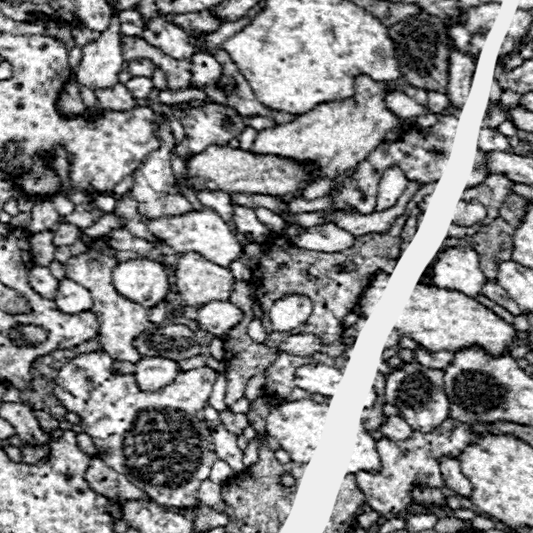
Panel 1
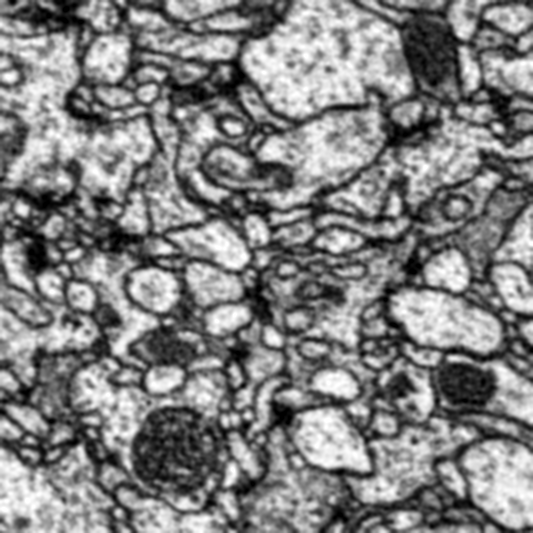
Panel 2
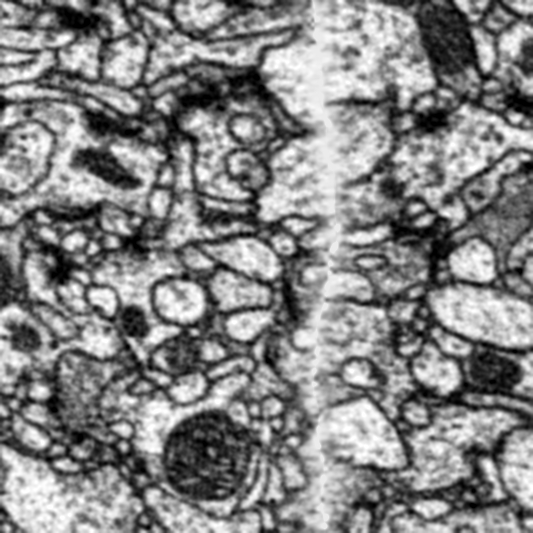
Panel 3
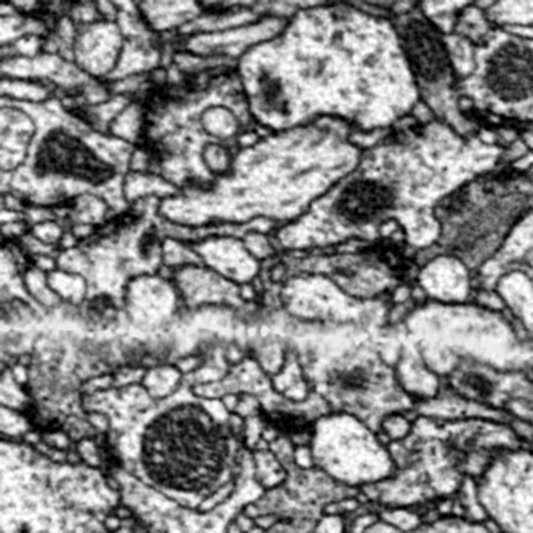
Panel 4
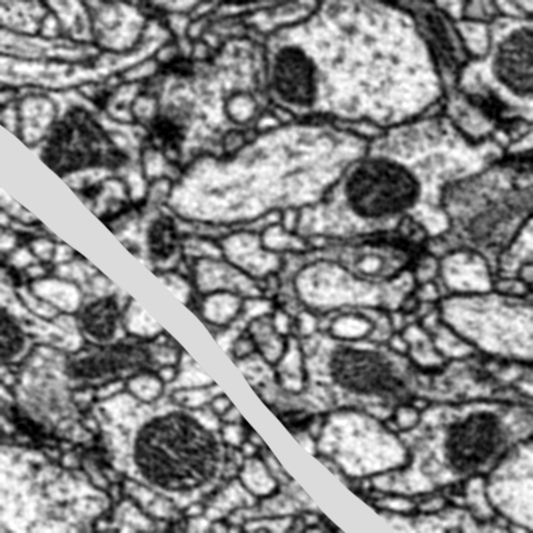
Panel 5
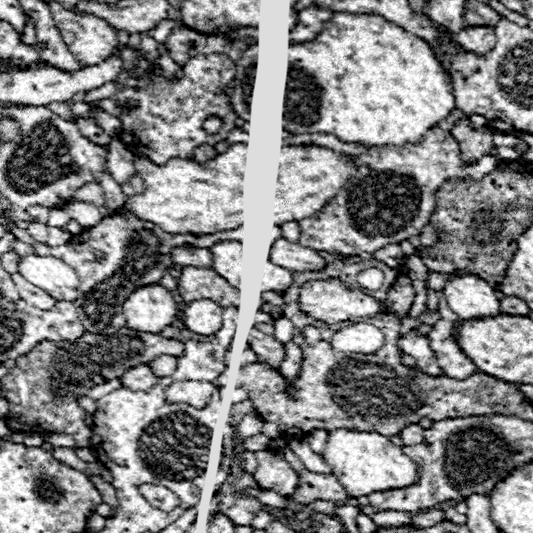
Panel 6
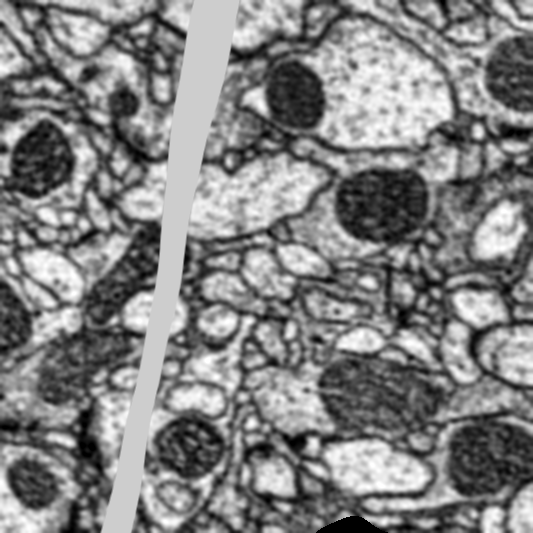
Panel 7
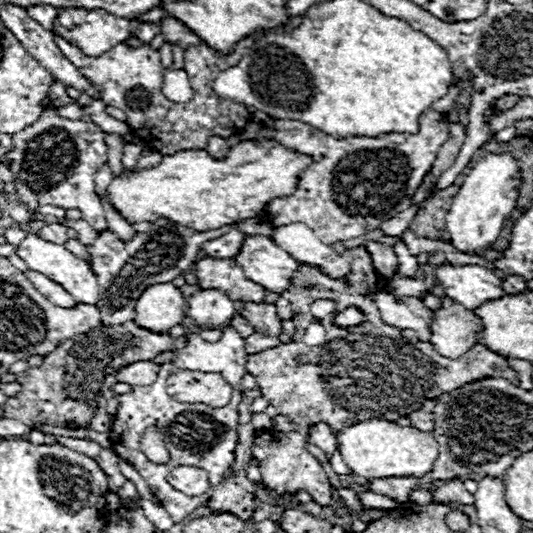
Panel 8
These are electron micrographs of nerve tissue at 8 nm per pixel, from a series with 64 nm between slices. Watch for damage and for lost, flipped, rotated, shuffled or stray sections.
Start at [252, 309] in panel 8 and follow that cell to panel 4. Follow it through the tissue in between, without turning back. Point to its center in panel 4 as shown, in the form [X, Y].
[272, 356]

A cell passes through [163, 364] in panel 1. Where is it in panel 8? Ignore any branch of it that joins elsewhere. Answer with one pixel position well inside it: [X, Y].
[143, 372]

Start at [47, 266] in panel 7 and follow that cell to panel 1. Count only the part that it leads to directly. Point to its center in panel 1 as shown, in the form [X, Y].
[72, 298]

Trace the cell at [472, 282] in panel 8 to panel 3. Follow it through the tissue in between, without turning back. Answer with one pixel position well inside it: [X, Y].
[474, 261]

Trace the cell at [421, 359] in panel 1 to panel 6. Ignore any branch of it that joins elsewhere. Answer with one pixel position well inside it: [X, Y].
[456, 366]

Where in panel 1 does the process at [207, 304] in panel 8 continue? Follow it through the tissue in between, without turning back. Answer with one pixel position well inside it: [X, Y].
[217, 317]

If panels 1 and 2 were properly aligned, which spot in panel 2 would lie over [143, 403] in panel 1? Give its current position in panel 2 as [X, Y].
[155, 408]

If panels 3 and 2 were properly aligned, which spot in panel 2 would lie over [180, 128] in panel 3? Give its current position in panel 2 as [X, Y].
[160, 120]

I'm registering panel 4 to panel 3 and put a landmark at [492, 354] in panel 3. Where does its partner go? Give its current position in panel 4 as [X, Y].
[471, 364]

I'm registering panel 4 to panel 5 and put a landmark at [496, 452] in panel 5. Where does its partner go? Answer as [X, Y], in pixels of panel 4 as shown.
[491, 465]

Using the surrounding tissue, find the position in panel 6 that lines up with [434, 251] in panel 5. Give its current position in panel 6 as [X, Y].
[435, 264]

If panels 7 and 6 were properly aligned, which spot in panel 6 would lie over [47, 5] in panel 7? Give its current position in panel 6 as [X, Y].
[53, 8]

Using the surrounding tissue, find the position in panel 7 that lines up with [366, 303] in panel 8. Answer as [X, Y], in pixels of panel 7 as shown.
[377, 326]

